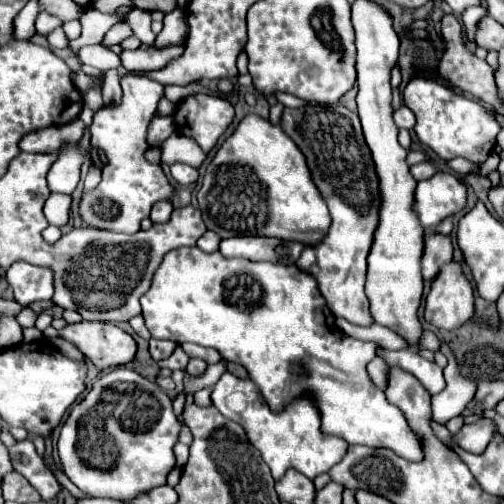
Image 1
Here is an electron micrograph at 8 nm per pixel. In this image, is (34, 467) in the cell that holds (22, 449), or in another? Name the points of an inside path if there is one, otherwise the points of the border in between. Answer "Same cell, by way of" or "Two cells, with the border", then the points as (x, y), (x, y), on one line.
Same cell, by way of (35, 464)

